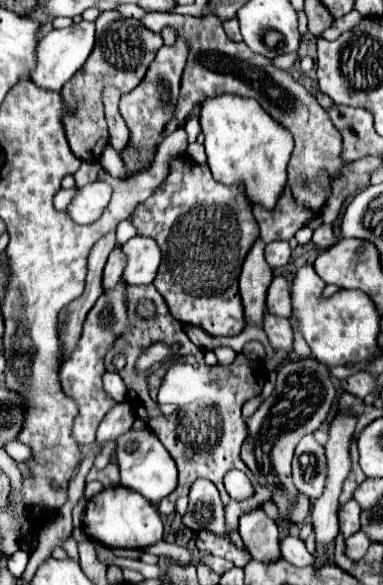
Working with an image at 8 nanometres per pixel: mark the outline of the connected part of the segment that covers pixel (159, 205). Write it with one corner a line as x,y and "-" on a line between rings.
187,154
177,156
169,164
169,176
155,188
153,196
137,204
133,212
133,226
139,236
153,238
163,252
163,262
153,286
165,298
173,318
183,324
199,326
211,336
237,336
245,328
245,312
239,298
237,278
251,244
259,236
259,230
241,182
225,186
211,176
207,164
195,164

